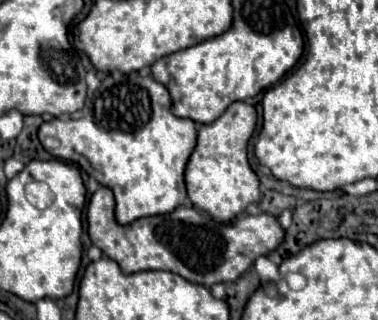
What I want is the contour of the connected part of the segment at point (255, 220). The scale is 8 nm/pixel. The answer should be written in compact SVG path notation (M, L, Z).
M100 187L88 205L90 241L114 259L124 273L138 271L172 271L192 283L212 287L214 283L236 281L244 275L260 255L270 255L284 243L284 229L270 213L240 215L234 223L220 225L208 215L192 207L178 207L168 215L136 219L130 225L118 225L114 217L114 195L108 187Z

